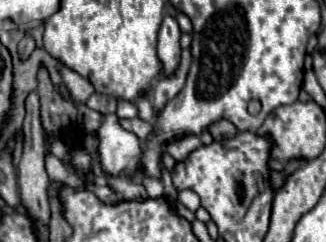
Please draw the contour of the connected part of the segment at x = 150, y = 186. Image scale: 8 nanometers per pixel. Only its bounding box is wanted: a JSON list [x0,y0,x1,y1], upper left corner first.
[141,177,164,197]

